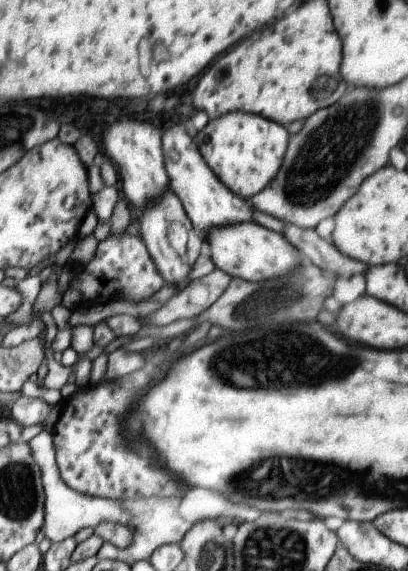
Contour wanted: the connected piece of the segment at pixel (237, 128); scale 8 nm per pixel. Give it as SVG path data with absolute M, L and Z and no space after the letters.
M231 113L231 117L219 117L219 121L209 121L203 129L197 131L195 137L200 139L199 149L203 149L203 157L211 161L211 169L239 198L249 200L261 191L279 171L283 161L289 133L263 117L255 117L249 113Z

